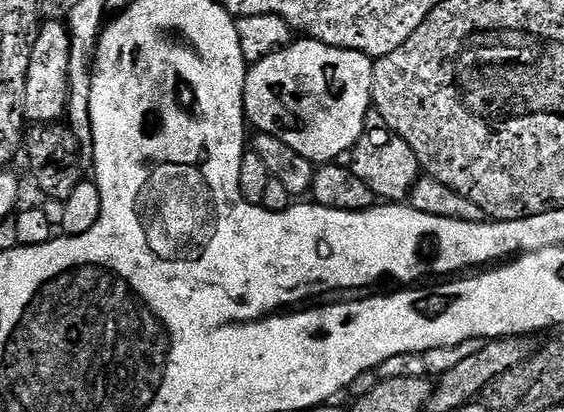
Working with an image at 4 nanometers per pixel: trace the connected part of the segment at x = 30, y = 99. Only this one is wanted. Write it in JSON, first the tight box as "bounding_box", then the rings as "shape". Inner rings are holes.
{"bounding_box":[23,19,71,125],"shape":[[[49,19],[40,26],[33,53],[29,57],[29,73],[23,98],[23,114],[32,124],[55,125],[68,114],[70,47],[71,39],[66,22]]]}

